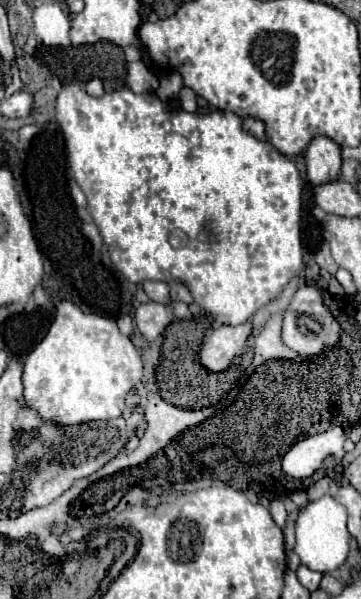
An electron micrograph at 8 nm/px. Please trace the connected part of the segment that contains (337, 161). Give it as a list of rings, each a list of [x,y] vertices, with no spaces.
[[[318,136],[310,142],[306,150],[306,172],[312,186],[320,186],[338,180],[342,166],[340,146],[330,138]]]

